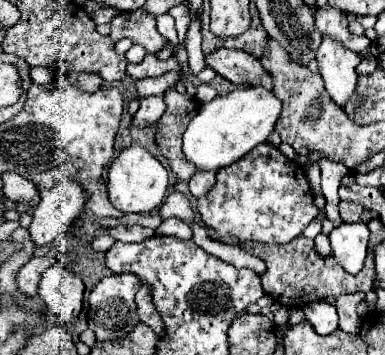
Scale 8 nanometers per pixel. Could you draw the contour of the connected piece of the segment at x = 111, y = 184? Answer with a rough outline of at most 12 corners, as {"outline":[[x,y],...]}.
{"outline":[[142,146],[110,164],[108,200],[150,214],[166,194],[166,168]]}

